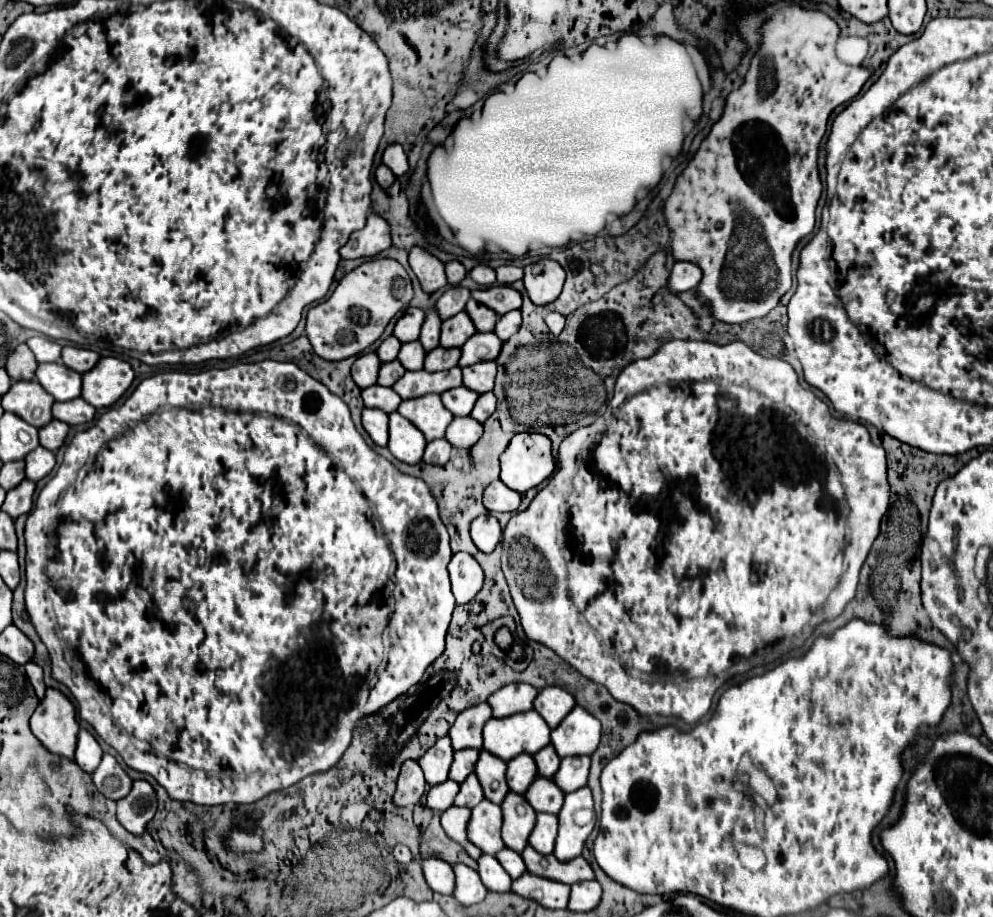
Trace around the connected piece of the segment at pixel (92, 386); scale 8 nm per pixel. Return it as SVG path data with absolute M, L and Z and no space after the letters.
M101 358L93 370L83 374L83 394L81 396L95 408L109 408L129 390L129 386L133 384L133 378L135 374L129 362L121 358Z

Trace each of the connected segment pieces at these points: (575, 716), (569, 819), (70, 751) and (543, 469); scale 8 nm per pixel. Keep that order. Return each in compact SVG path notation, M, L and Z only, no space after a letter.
M575 706L567 718L551 732L551 744L559 758L593 754L599 746L601 724L585 708Z
M583 786L581 790L565 794L565 804L557 814L557 818L559 818L559 832L555 838L553 854L561 862L567 862L581 854L583 844L597 822L591 790Z
M47 688L45 698L31 716L31 732L47 750L73 760L79 724L71 700L59 690Z
M515 434L501 454L501 482L519 494L539 486L553 470L551 440L543 434Z

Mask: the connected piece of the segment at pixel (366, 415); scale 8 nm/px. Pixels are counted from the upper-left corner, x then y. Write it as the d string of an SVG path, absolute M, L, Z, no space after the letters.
M375 408L363 410L363 428L377 446L387 446L387 414Z

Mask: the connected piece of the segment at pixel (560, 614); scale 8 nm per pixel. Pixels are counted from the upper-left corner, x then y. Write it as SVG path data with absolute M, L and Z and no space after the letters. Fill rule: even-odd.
M669 340L661 344L653 356L635 360L629 366L625 366L625 370L621 370L615 382L615 394L609 400L607 410L591 426L575 430L559 444L555 474L535 494L529 508L525 512L513 514L507 528L503 530L501 568L507 578L513 604L519 612L521 626L529 640L551 648L561 660L573 666L579 674L583 674L595 684L605 686L617 702L633 706L641 716L651 716L651 714L665 718L675 716L693 726L701 716L709 712L711 698L719 688L719 680L723 684L731 676L729 674L731 668L735 672L739 668L741 674L747 672L749 668L753 668L753 664L751 662L747 664L745 660L757 654L761 648L765 648L765 652L761 654L763 658L757 660L757 664L777 660L785 652L801 648L803 642L815 630L814 626L833 620L843 612L845 606L856 595L863 562L875 538L879 536L877 530L881 528L881 518L889 510L889 496L891 490L887 482L885 450L871 442L871 436L865 426L853 420L833 418L827 404L821 398L817 398L811 390L805 390L799 384L795 370L787 362L779 358L765 358L755 350L751 350L745 342L729 342L725 346L719 346L711 342ZM553 538L563 538L561 556L557 556L557 552L545 554L545 560L549 564L547 570L553 572L555 576L553 580L557 582L555 586L549 586L549 582L547 586L541 586L541 576L539 576L541 546L553 546ZM561 560L577 564L577 582L573 578L569 582L567 564L563 578ZM629 670L641 670L647 676L631 678Z

